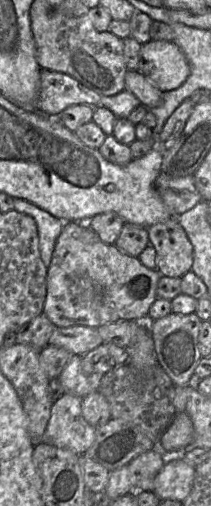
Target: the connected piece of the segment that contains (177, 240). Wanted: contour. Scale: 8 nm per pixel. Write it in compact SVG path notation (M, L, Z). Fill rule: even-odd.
M177 217L148 227L149 244L156 250L161 276L182 278L191 271L194 250Z

